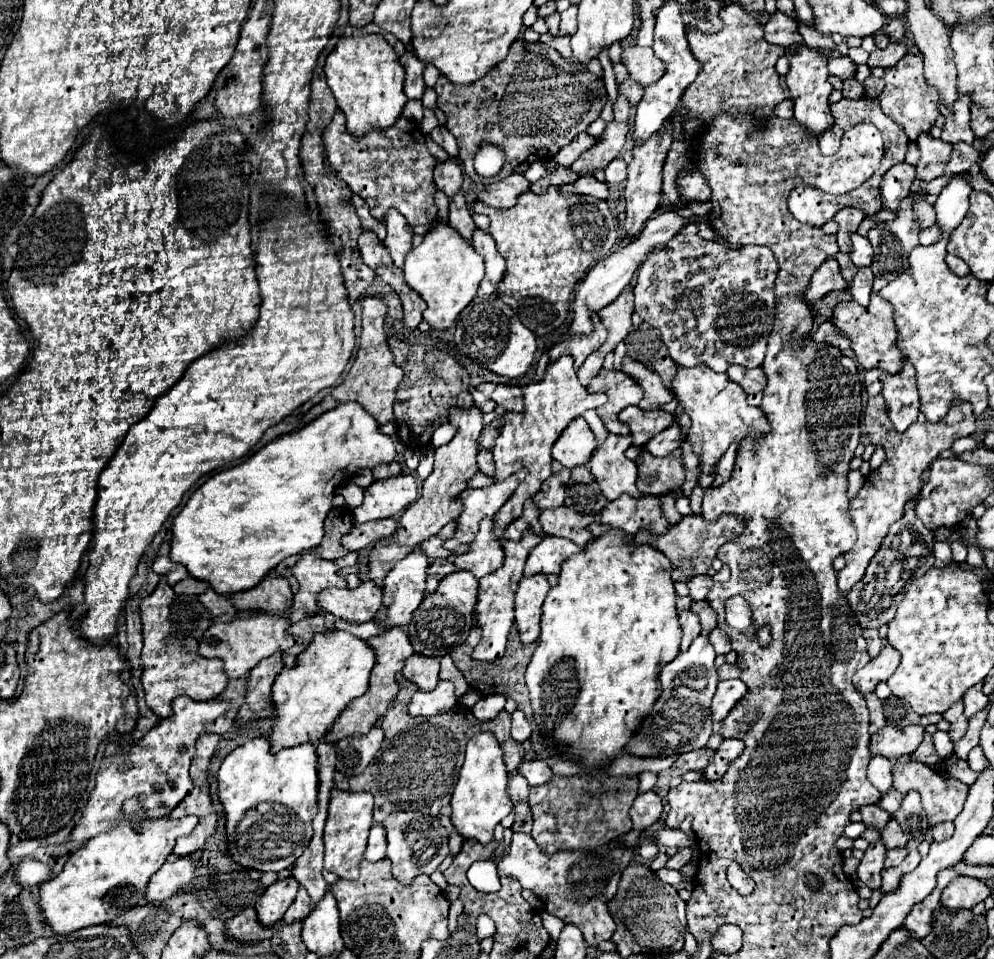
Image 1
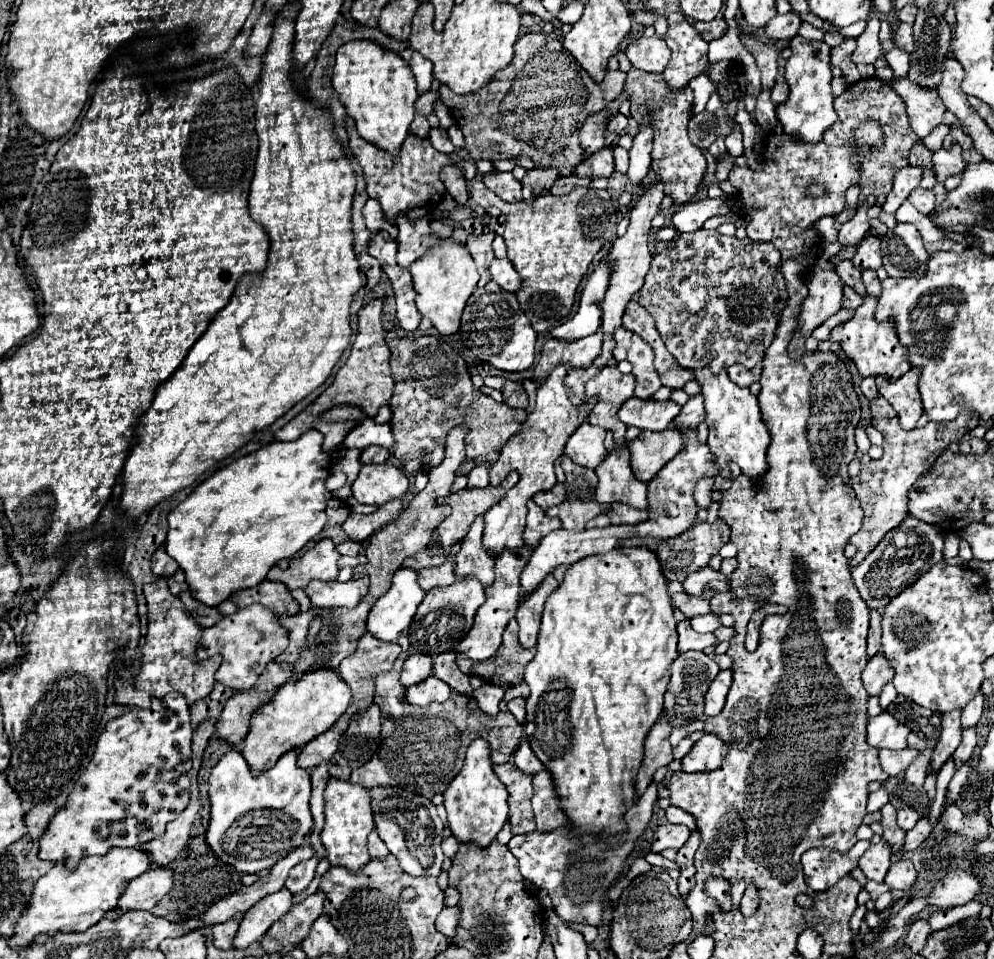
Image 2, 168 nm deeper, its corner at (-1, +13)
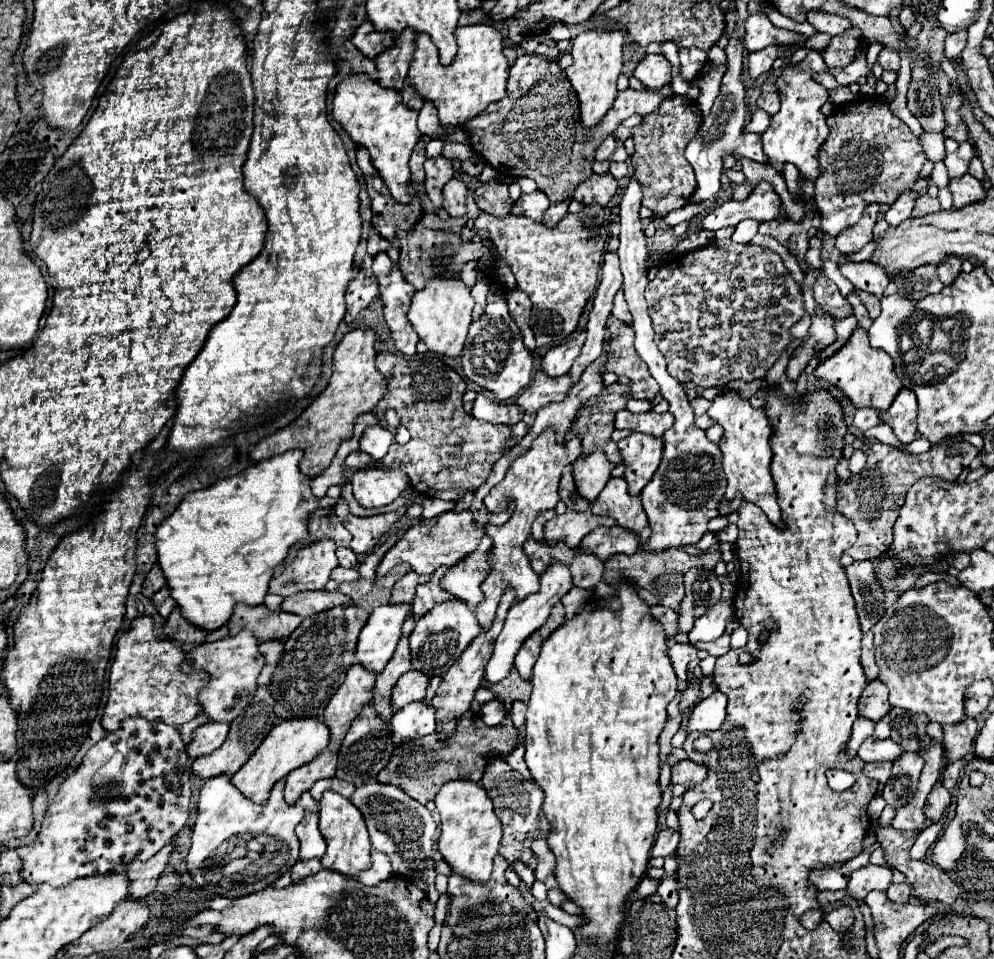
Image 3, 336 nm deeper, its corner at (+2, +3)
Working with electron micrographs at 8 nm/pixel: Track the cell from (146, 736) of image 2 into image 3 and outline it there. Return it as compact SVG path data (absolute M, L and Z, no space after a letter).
M129 717L121 723L121 729L117 731L111 731L107 733L105 739L101 739L99 743L95 743L87 755L83 757L81 765L77 767L77 771L67 777L67 781L61 785L55 801L49 805L47 813L45 813L45 819L41 823L41 831L35 839L33 845L29 847L17 847L17 855L21 857L23 861L23 867L21 867L21 877L29 883L49 883L53 887L61 887L61 885L67 885L71 883L73 879L77 877L83 877L83 875L105 875L107 871L111 871L117 863L121 861L131 861L131 859L141 859L141 861L147 861L149 857L153 857L167 841L171 841L181 829L183 825L187 823L187 817L189 817L189 805L191 805L191 789L189 789L189 777L191 777L191 761L187 757L187 751L185 751L185 743L181 739L181 733L177 727L171 727L171 725L165 725L163 721L149 721L145 717Z

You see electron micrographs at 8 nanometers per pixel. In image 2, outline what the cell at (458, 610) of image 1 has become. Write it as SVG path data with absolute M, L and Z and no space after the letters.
M474 577L458 579L456 583L444 589L428 591L422 605L418 607L418 613L410 623L410 635L408 635L410 653L424 653L434 657L438 653L452 651L466 637L466 631L470 631L474 615L482 603L484 603L484 587Z

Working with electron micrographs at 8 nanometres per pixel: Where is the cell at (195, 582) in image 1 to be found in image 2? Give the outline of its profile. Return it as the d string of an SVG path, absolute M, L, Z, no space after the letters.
M178 569L170 579L166 579L168 581L168 587L170 587L170 591L174 593L174 595L178 595L180 591L184 591L184 589L188 589L188 585L186 585L186 579L184 579L184 571L182 569Z

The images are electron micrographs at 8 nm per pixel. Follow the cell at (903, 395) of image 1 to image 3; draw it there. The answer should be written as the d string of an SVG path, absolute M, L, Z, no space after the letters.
M903 387L891 407L881 413L881 421L885 421L893 429L901 443L911 443L917 433L917 415L918 403L915 393Z

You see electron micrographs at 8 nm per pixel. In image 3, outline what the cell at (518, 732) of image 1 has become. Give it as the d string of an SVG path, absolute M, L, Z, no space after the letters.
M515 701L513 703L513 709L511 709L511 719L513 719L513 725L519 729L525 725L525 711L527 711L527 705L521 703L521 701Z

